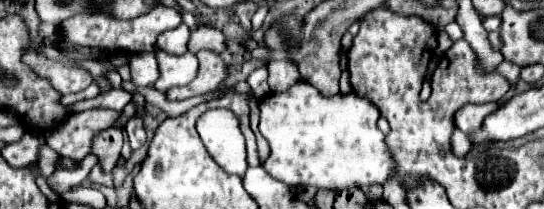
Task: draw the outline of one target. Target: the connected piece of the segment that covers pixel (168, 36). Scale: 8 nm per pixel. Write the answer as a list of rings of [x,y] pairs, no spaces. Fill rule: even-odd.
[[[184,23],[180,27],[176,27],[176,29],[164,31],[158,37],[158,45],[166,53],[172,53],[172,55],[184,55],[186,53],[186,43],[188,43],[188,27]]]

